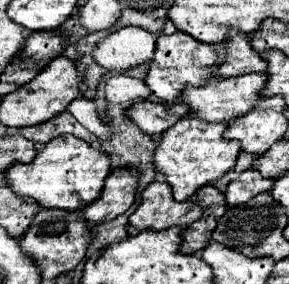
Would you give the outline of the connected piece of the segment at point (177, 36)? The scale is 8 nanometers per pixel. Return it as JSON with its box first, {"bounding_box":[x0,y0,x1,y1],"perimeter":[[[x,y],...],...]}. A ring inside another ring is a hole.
{"bounding_box":[144,30,224,104],"perimeter":[[[176,30],[172,36],[158,36],[154,58],[152,58],[152,68],[148,70],[144,82],[152,92],[152,98],[158,102],[168,102],[172,104],[180,92],[184,90],[186,84],[204,84],[206,80],[212,78],[212,68],[224,60],[224,46],[222,52],[218,52],[220,46],[214,44],[204,44],[180,30]]]}

